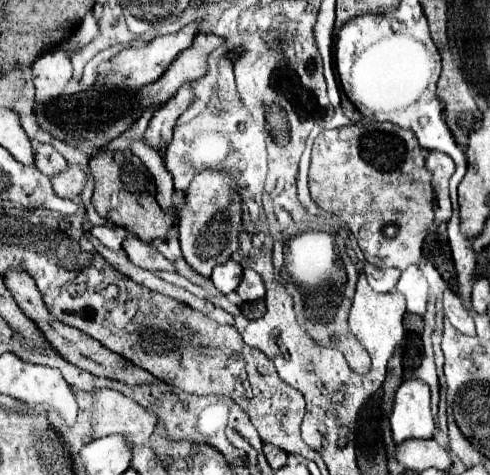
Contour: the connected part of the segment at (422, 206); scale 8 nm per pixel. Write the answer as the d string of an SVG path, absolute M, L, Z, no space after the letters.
M389 122L351 124L337 130L323 130L311 154L309 190L319 208L341 216L351 228L365 254L365 260L379 268L407 268L421 260L421 244L433 224L433 188L431 174L425 168L425 152L411 130Z

